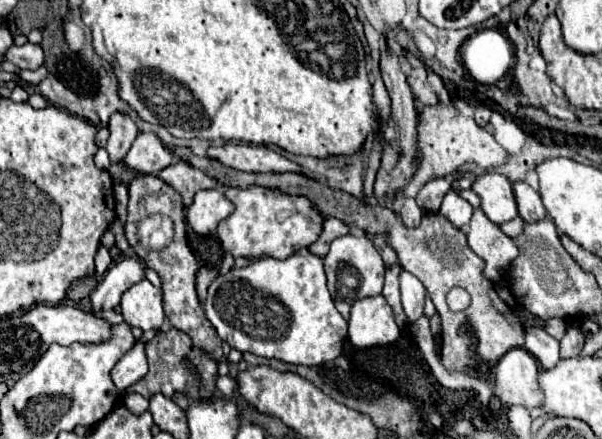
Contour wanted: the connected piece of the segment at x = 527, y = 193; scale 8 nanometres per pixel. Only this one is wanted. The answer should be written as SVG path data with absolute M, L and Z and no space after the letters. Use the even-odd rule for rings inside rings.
M515 182L513 184L513 192L515 192L517 206L519 206L519 216L527 224L535 224L537 220L543 220L547 216L545 206L541 204L539 192L533 190L527 182Z

